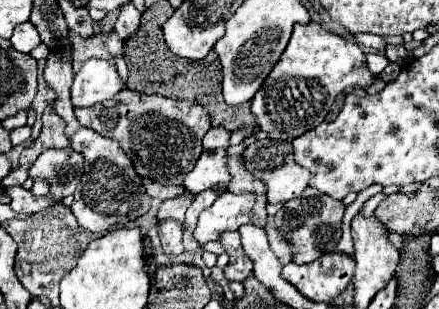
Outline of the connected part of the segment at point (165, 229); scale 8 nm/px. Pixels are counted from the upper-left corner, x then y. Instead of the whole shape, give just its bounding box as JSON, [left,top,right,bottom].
[158,219,182,253]

